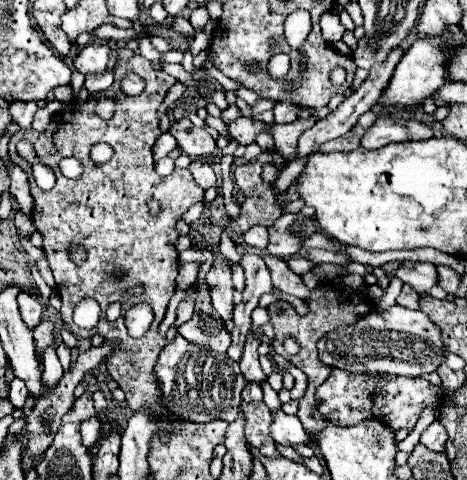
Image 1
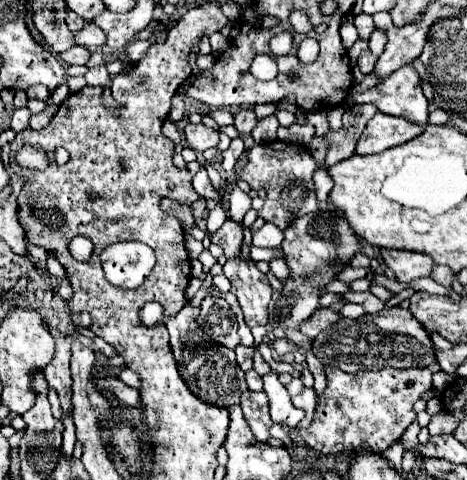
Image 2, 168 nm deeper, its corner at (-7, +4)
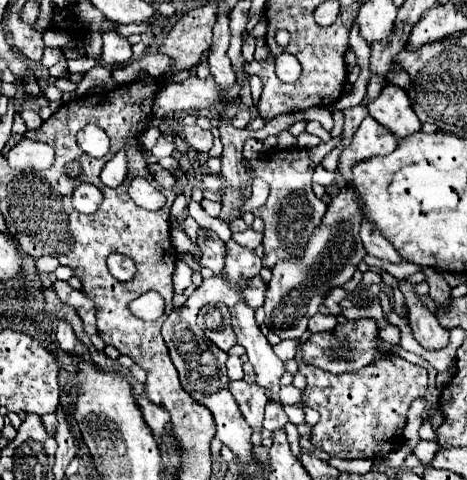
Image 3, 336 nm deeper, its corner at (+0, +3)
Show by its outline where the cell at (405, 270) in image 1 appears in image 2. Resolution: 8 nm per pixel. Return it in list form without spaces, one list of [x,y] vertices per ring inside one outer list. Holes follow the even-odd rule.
[[[380,248],[380,256],[384,264],[396,274],[400,282],[410,282],[414,278],[430,276],[434,262],[430,256],[424,256],[420,252],[408,252],[408,250],[396,250],[396,248]]]

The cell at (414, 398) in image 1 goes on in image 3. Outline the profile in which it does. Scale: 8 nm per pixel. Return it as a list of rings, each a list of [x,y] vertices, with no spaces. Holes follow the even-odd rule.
[[[389,355],[379,359],[373,365],[367,365],[355,373],[341,373],[333,375],[329,371],[317,369],[313,365],[299,365],[299,371],[307,379],[307,387],[303,391],[303,403],[311,409],[315,409],[321,419],[311,429],[311,443],[315,447],[321,447],[331,457],[343,457],[343,459],[357,459],[357,457],[387,457],[391,451],[399,449],[403,445],[403,427],[407,421],[407,409],[411,401],[419,395],[427,393],[427,369],[413,365],[399,355]]]

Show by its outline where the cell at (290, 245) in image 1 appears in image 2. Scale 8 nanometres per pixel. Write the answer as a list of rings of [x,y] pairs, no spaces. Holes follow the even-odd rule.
[[[320,210],[316,214],[306,214],[304,218],[296,218],[284,232],[282,240],[284,260],[288,264],[288,278],[282,282],[282,290],[272,294],[270,324],[278,324],[284,328],[300,330],[300,324],[312,316],[320,308],[320,298],[324,288],[336,280],[336,276],[350,266],[354,254],[362,252],[360,238],[352,234],[348,228],[348,220],[344,220],[342,212],[336,210]]]

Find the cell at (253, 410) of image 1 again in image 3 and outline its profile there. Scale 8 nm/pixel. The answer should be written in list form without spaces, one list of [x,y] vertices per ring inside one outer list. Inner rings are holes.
[[[231,381],[229,391],[235,397],[235,401],[237,401],[245,421],[249,423],[249,427],[259,433],[263,429],[263,409],[267,403],[265,389],[261,389],[255,383],[247,385],[245,381]]]

